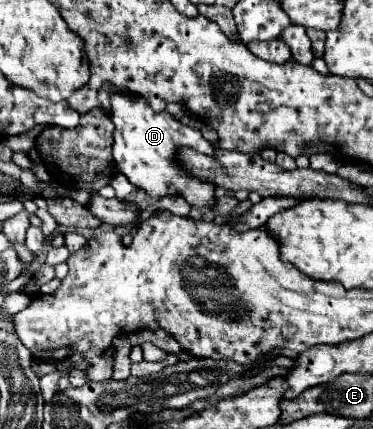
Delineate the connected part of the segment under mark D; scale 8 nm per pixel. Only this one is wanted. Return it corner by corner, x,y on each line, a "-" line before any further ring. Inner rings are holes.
111,93
111,121
115,123
113,131
113,159
117,169
137,187
145,189
151,197
165,197
169,193
181,193
193,207
205,207
215,203
215,185
183,177
175,161
177,147
193,147
199,153
213,155
213,145
193,127
183,125
179,119
167,111
153,111
149,101
137,93

